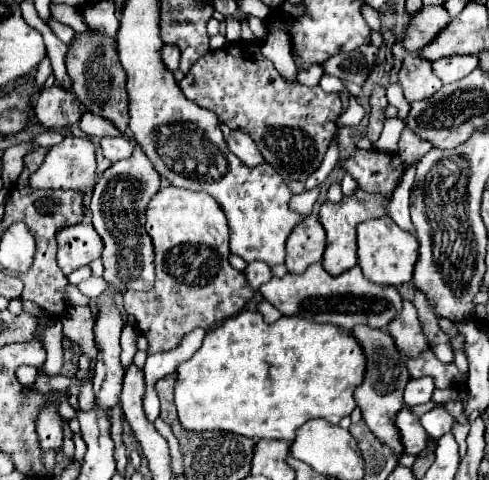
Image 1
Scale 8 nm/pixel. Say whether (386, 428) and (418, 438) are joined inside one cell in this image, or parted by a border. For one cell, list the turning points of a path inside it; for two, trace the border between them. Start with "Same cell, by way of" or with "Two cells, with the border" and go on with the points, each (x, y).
Two cells, with the border (404, 454), (404, 445), (401, 444), (400, 430), (396, 427), (395, 420), (396, 415), (405, 407), (405, 405)

